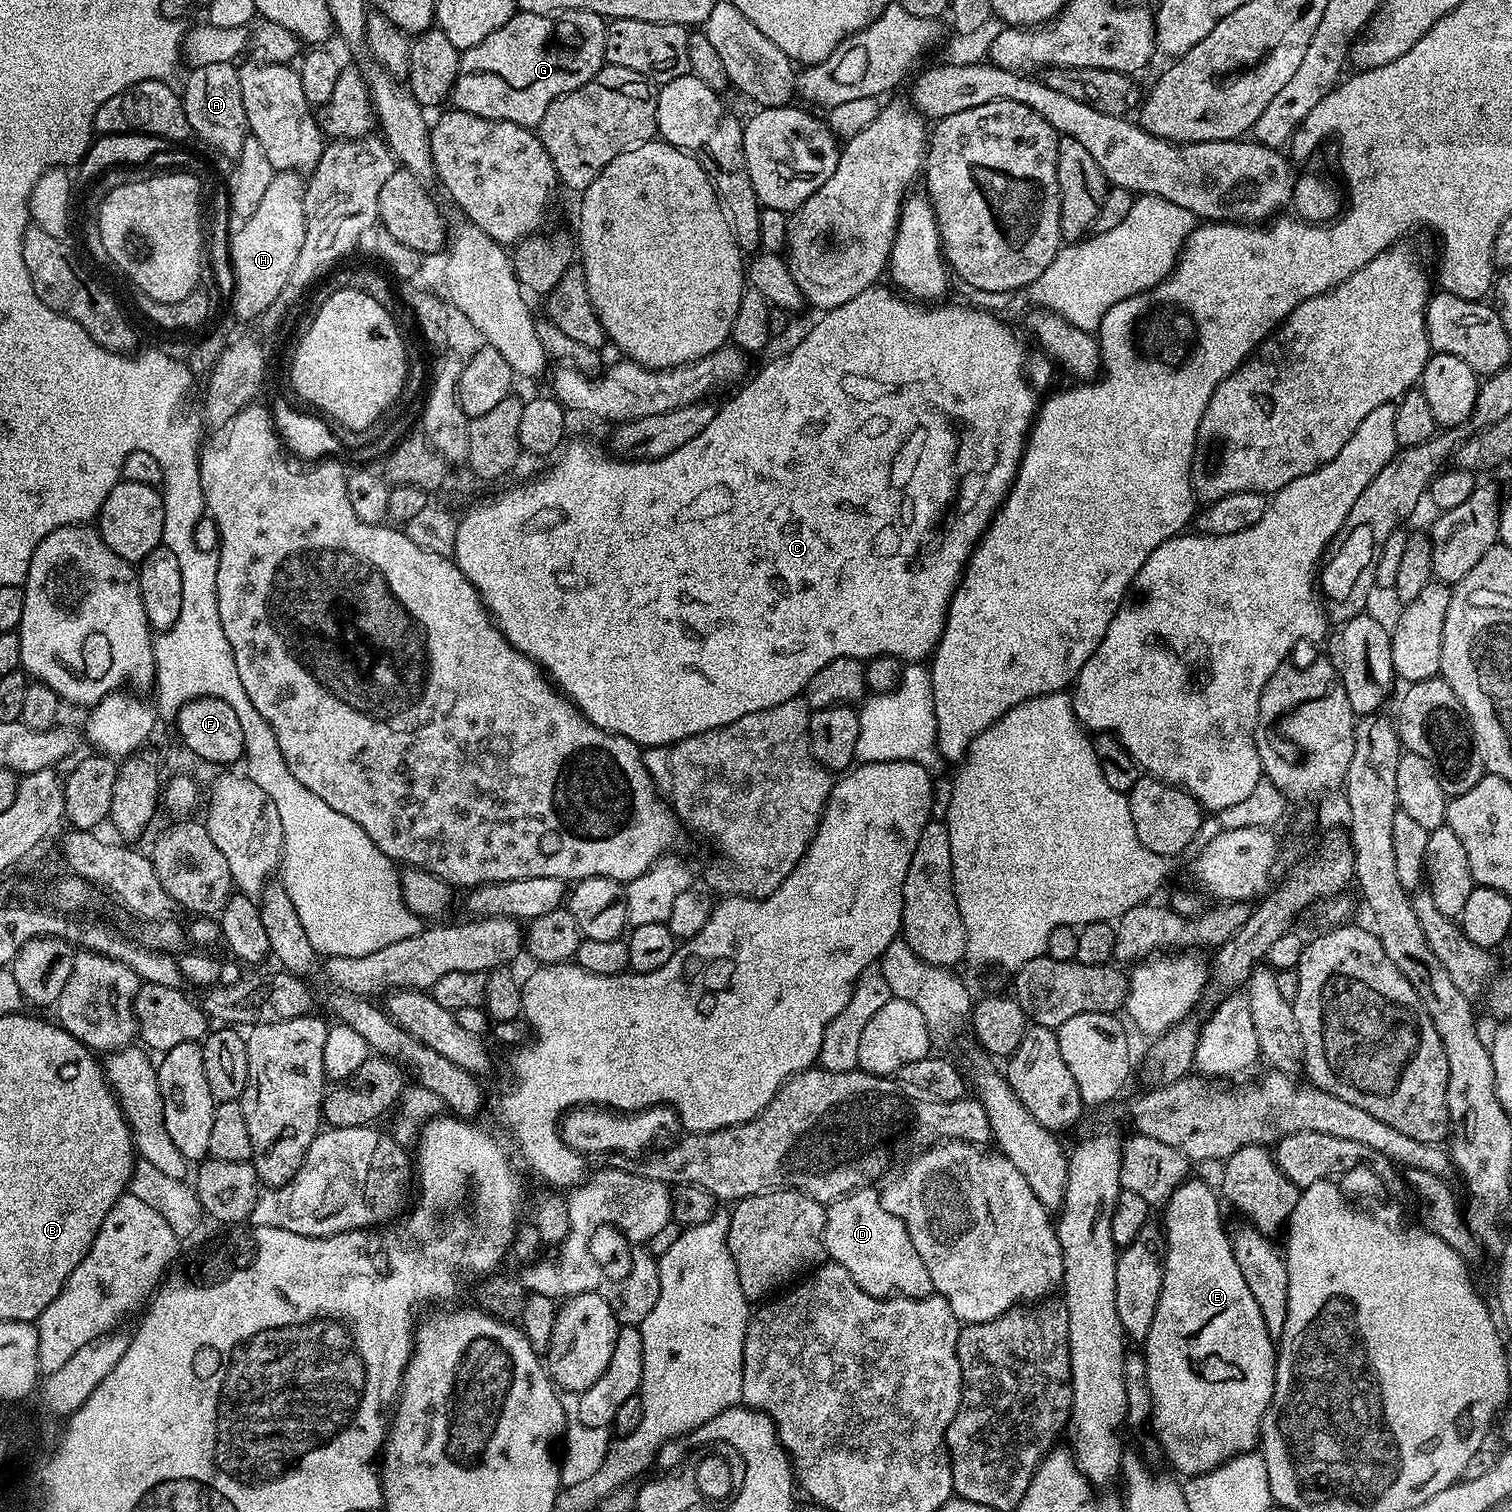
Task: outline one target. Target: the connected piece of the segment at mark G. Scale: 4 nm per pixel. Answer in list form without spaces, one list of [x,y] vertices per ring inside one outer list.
[[[564,10],[543,16],[517,11],[502,30],[482,38],[478,46],[463,49],[451,103],[478,118],[505,120],[535,129],[554,98],[578,90],[604,67],[607,33],[605,17],[593,12]]]

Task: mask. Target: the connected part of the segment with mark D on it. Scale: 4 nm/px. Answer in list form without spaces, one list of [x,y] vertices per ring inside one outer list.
[[[875,1187],[859,1188],[827,1205],[823,1242],[828,1260],[846,1266],[866,1294],[881,1298],[909,1296],[915,1300],[933,1295],[930,1274],[922,1266],[914,1242],[910,1242],[910,1234],[906,1234],[906,1226],[882,1206]]]

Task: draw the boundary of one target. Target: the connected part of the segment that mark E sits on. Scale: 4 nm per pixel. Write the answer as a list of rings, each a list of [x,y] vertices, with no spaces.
[[[1189,1178],[1174,1190],[1174,1194],[1163,1205],[1164,1240],[1168,1243],[1168,1253],[1164,1259],[1164,1277],[1162,1278],[1162,1294],[1158,1298],[1158,1310],[1154,1310],[1154,1322],[1150,1322],[1150,1334],[1142,1341],[1144,1361],[1148,1367],[1150,1378],[1150,1398],[1152,1399],[1152,1419],[1150,1428],[1156,1431],[1156,1440],[1164,1451],[1164,1456],[1184,1475],[1184,1478],[1202,1476],[1205,1472],[1212,1472],[1215,1468],[1225,1464],[1233,1456],[1251,1452],[1260,1442],[1260,1424],[1268,1407],[1272,1405],[1274,1382],[1276,1381],[1277,1345],[1274,1338],[1266,1330],[1266,1322],[1262,1322],[1262,1310],[1258,1310],[1258,1302],[1254,1302],[1254,1294],[1250,1294],[1250,1286],[1246,1286],[1246,1278],[1242,1278],[1242,1270],[1238,1270],[1238,1262],[1234,1262],[1231,1235],[1224,1232],[1224,1220],[1220,1217],[1218,1192],[1204,1180]]]

